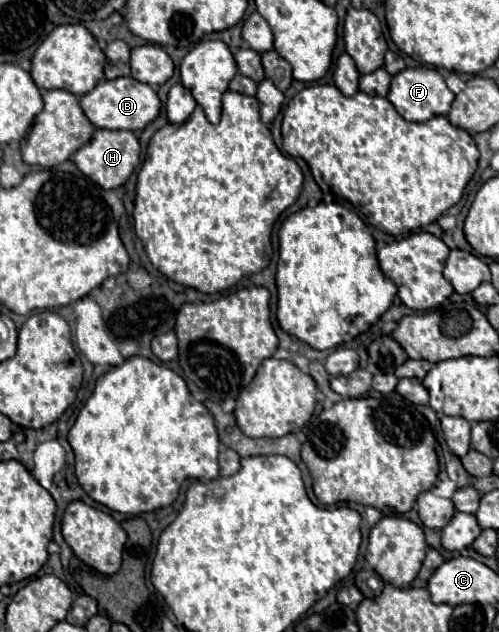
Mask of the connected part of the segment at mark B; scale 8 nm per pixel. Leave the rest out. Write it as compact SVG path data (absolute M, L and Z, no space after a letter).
M118 77L112 81L100 81L90 93L80 97L80 107L90 123L98 129L128 129L142 131L160 111L160 99L156 91L132 77Z

